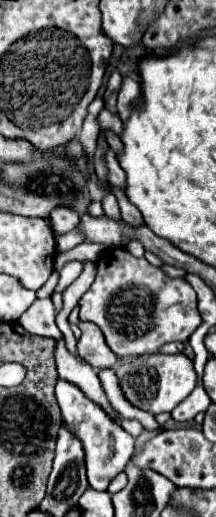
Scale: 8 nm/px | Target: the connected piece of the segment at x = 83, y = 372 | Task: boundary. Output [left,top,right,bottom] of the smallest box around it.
[55,339,117,419]

